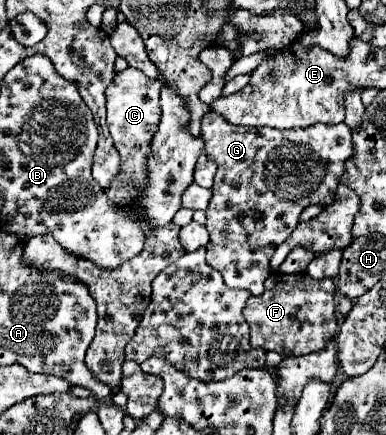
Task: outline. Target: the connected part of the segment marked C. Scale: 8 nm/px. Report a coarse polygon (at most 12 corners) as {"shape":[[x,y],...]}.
{"shape":[[115,73],[107,125],[121,173],[115,203],[143,197],[145,157],[157,129],[159,79]]}

